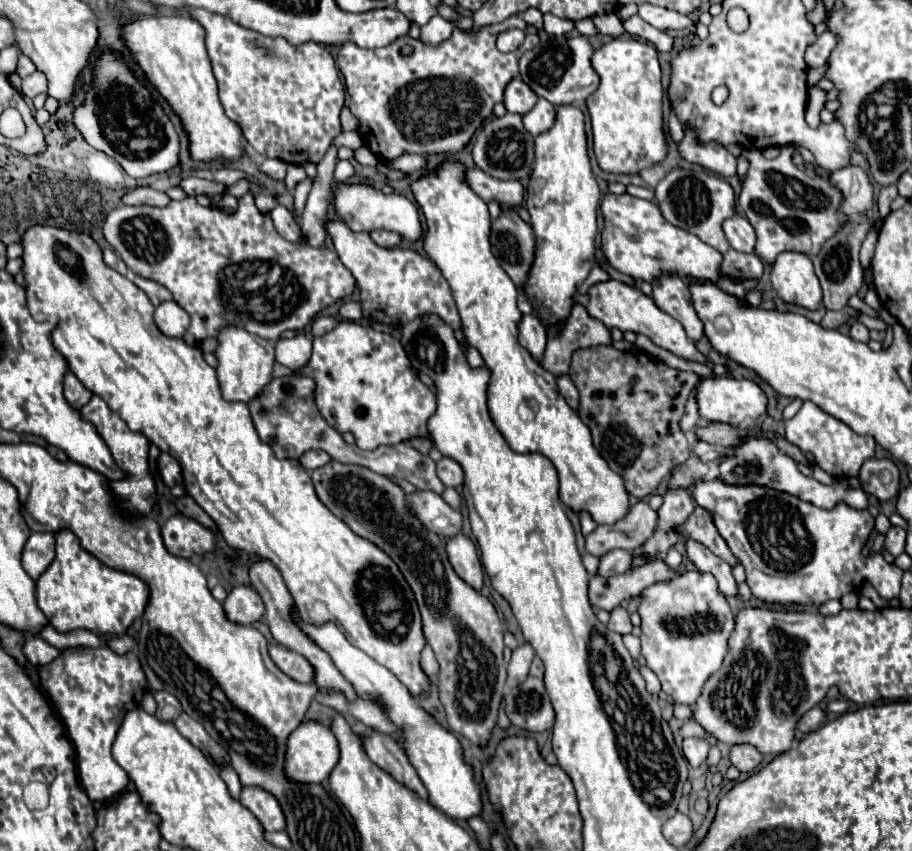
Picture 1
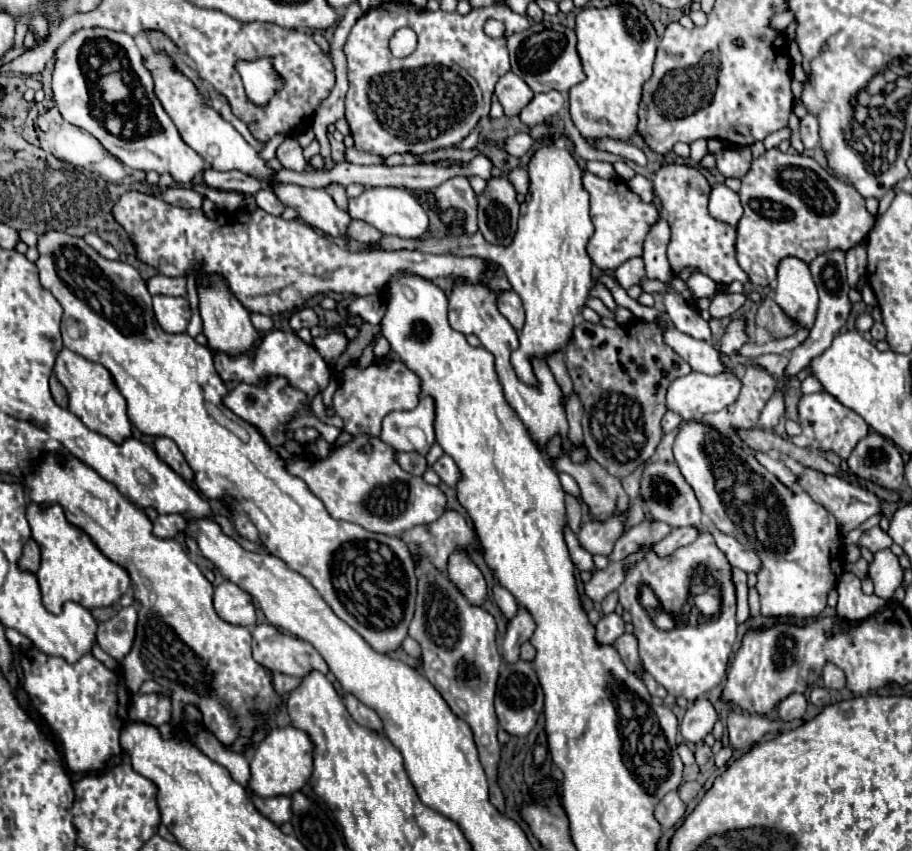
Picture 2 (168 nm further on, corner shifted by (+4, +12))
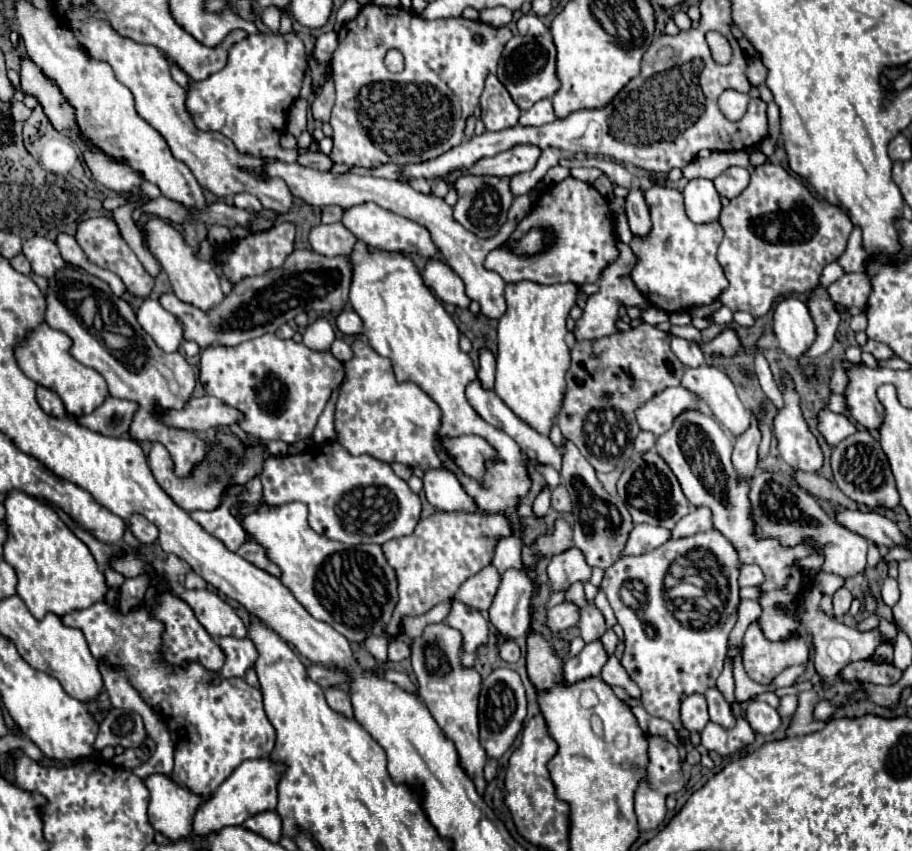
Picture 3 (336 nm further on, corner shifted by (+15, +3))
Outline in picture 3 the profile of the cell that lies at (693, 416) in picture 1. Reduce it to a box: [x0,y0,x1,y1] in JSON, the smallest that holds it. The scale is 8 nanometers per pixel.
[633,431,655,453]

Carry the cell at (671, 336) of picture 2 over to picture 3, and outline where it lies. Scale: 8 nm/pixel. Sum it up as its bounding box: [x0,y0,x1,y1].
[681,365,749,437]

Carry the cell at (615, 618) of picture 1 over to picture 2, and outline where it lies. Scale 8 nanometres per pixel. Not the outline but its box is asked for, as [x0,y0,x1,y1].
[596,612,624,644]

